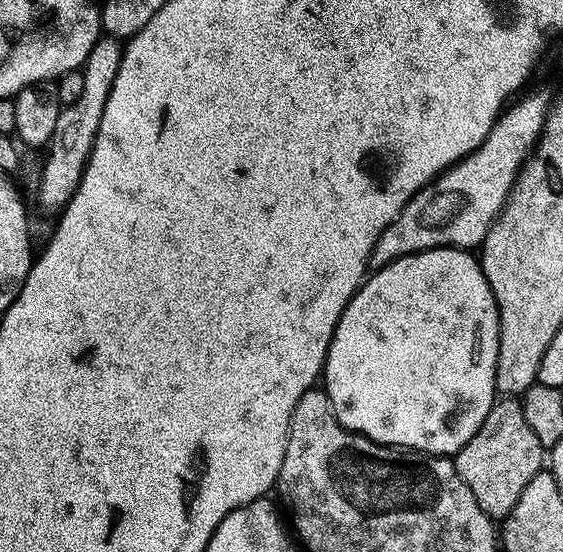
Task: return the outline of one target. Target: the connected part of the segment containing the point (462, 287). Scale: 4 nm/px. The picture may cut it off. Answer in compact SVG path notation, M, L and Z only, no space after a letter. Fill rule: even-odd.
M440 246L423 252L408 254L396 258L385 266L374 269L355 291L352 300L343 308L339 324L333 333L329 351L323 367L323 389L325 397L333 406L333 415L337 423L354 434L362 434L384 446L419 450L423 454L434 456L452 456L457 453L483 424L487 412L491 412L497 393L497 357L499 356L499 332L501 331L501 313L497 310L497 301L487 284L480 261L470 251L456 250L453 246Z

